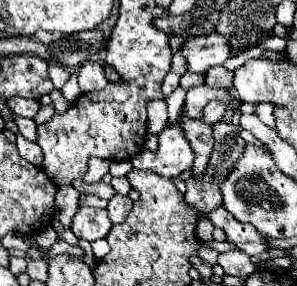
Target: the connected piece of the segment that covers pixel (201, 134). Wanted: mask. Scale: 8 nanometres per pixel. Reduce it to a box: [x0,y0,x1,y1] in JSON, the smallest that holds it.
[180,118,214,176]

